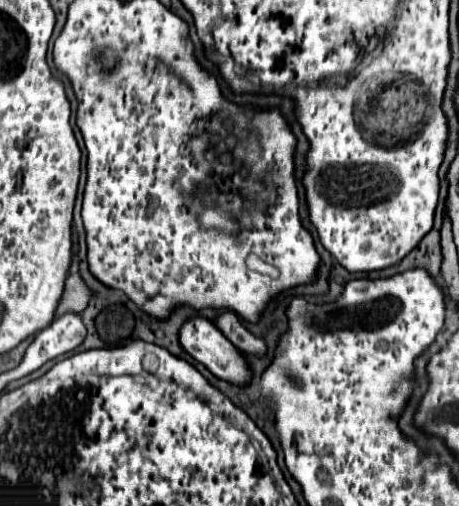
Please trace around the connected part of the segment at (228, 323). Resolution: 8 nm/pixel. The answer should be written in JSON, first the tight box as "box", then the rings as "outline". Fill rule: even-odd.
{"box":[213,310,267,354],"outline":[[[223,310],[215,316],[215,322],[213,322],[237,348],[241,348],[243,352],[253,352],[253,354],[263,354],[267,348],[265,348],[265,342],[255,338],[245,326],[243,322],[239,320],[239,316],[231,310]]]}

